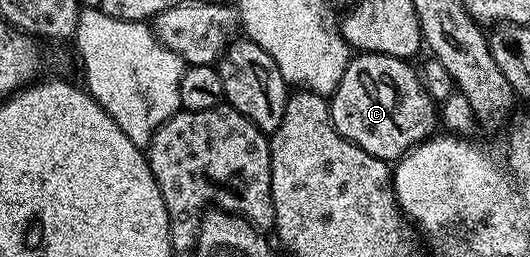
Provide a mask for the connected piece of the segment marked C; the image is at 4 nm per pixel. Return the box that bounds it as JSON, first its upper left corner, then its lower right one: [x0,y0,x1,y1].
[330,53,438,161]

